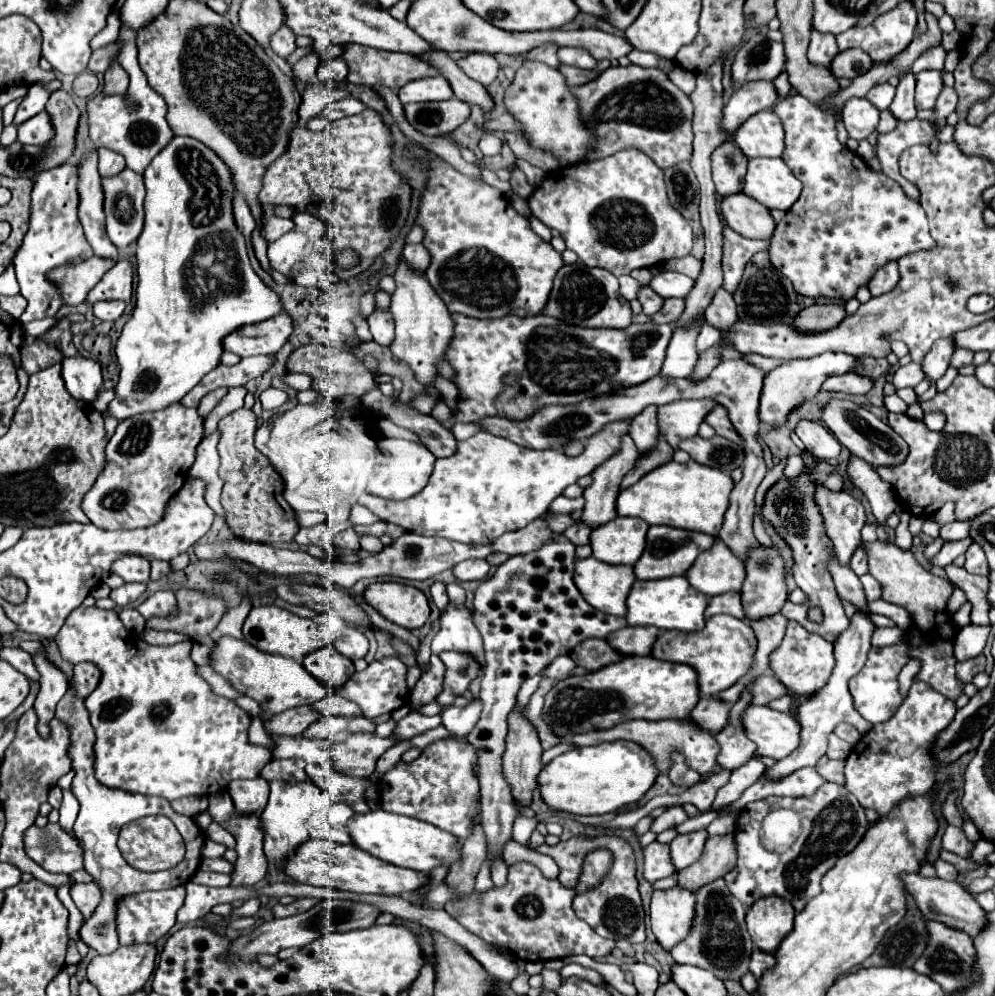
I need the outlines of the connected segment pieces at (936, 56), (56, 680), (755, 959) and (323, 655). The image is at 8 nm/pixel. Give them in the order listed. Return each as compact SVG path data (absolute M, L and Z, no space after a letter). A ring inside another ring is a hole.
M930 47L928 51L924 51L924 55L920 55L920 59L914 61L912 65L912 73L920 73L924 69L938 69L942 71L944 69L944 57L946 57L946 51L944 47Z
M22 641L20 647L32 655L34 665L40 673L40 693L34 701L34 709L40 719L40 733L48 735L48 721L54 717L56 703L68 689L68 677L48 661L42 641Z
M754 949L752 951L752 955L750 955L750 971L754 973L754 977L758 979L764 971L766 971L766 967L774 967L774 955L770 955L770 953L762 953L762 951L758 951L758 949Z
M334 645L308 653L302 665L310 675L314 675L318 681L322 681L330 689L344 685L354 675L354 663L342 657Z

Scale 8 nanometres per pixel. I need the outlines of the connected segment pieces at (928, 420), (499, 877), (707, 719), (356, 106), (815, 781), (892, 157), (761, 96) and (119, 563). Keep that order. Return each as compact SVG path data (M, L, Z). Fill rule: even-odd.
M926 413L924 415L924 425L930 431L942 431L944 427L944 415L942 413Z
M498 859L498 861L492 863L490 869L492 869L492 881L494 881L494 885L506 885L508 865L506 865L502 859Z
M702 697L688 717L690 717L690 721L696 723L698 727L704 727L704 729L710 731L712 735L716 735L716 733L720 733L720 731L728 725L730 707L728 707L726 703L722 703L720 699Z
M346 97L346 99L340 99L340 101L334 101L334 103L326 105L324 111L320 113L320 117L326 117L328 121L334 121L334 119L340 119L340 117L346 117L346 115L360 113L360 111L364 111L364 109L366 109L366 107L364 107L358 99Z
M802 767L796 769L794 773L782 777L782 779L768 779L766 775L760 775L760 779L744 791L744 795L728 805L728 811L740 811L746 803L758 801L770 795L780 795L780 797L800 797L800 795L812 795L816 787L820 787L824 779L816 773L814 767Z
M912 119L908 123L898 123L898 127L892 133L882 133L878 135L878 147L876 147L876 155L878 161L882 165L882 173L888 175L890 179L894 179L896 183L900 183L900 187L904 189L904 193L910 199L918 199L920 191L916 189L914 183L906 181L900 171L898 171L898 157L904 149L918 145L918 143L930 143L934 137L934 127L928 121L920 121L920 119Z
M744 83L740 85L728 105L724 107L722 111L722 121L720 121L720 127L726 135L734 135L734 131L748 119L752 117L754 113L760 113L764 109L770 109L774 107L776 103L776 91L774 91L774 85L772 83Z
M124 555L112 563L112 571L128 583L146 583L150 579L150 561L140 555Z

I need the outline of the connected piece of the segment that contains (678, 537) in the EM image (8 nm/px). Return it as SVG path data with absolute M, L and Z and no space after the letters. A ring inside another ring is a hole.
M656 525L648 529L648 543L646 549L642 553L642 557L638 559L638 563L634 565L636 577L638 579L664 579L664 577L674 577L674 575L686 575L686 571L690 569L690 565L694 563L694 559L710 549L714 545L714 537L700 533L700 531L686 531L686 529L676 529L676 527L666 527L666 525Z

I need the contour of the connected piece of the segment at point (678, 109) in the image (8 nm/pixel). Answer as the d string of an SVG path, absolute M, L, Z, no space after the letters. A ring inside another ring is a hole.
M638 65L608 67L598 79L574 87L572 93L580 101L586 127L600 139L590 159L634 147L644 151L660 169L668 169L692 157L692 101L672 85L662 69L644 69Z

